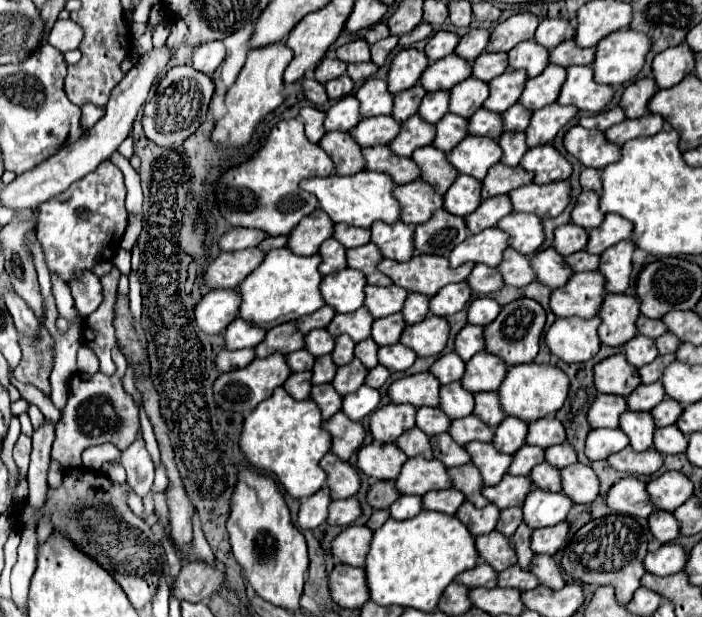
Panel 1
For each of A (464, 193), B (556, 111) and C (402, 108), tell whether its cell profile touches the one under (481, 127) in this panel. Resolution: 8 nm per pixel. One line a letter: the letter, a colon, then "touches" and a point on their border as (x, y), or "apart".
A: apart
B: apart
C: apart

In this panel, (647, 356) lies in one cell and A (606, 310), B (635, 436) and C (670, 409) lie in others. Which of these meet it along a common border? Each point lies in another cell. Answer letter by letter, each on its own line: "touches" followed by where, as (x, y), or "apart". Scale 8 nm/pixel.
A: touches (629, 340)
B: apart
C: apart

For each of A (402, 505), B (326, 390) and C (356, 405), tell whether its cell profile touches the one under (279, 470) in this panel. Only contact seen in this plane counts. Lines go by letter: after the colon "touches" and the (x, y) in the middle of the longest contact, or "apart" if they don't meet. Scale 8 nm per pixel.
A: apart
B: touches (317, 407)
C: apart

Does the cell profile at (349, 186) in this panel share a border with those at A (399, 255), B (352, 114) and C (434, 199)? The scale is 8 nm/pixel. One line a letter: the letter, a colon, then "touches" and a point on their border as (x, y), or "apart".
A: touches (384, 222)
B: apart
C: touches (397, 201)

